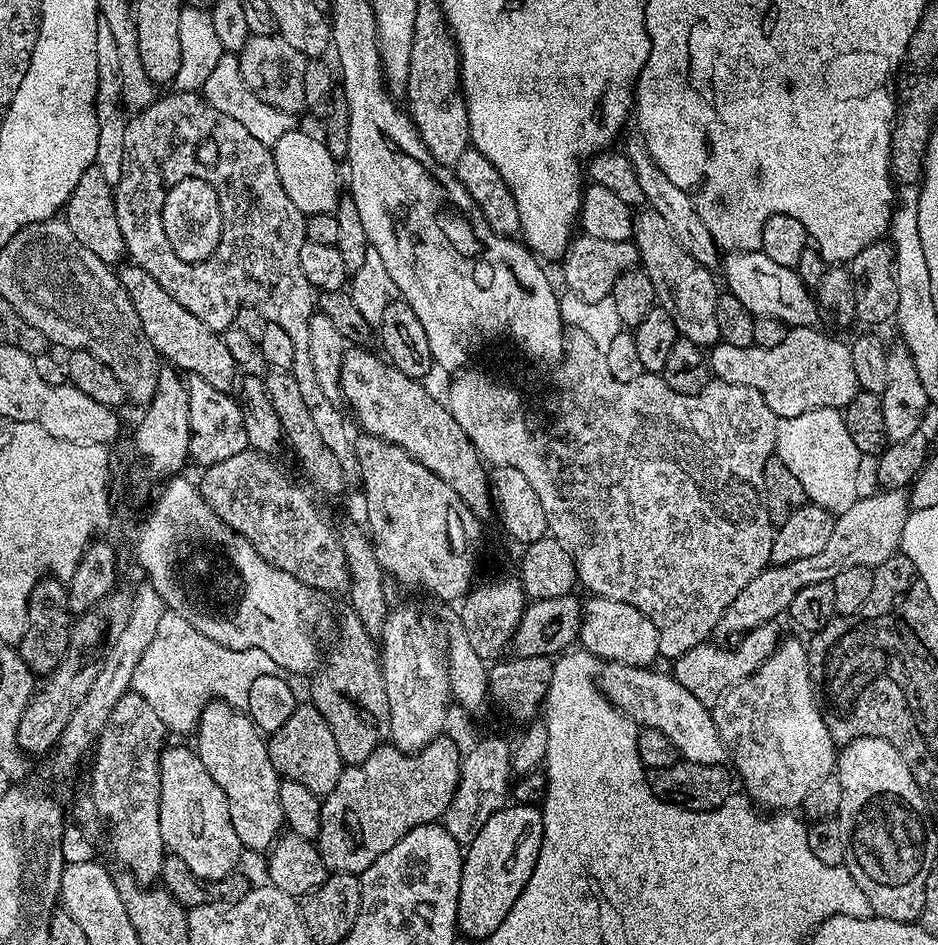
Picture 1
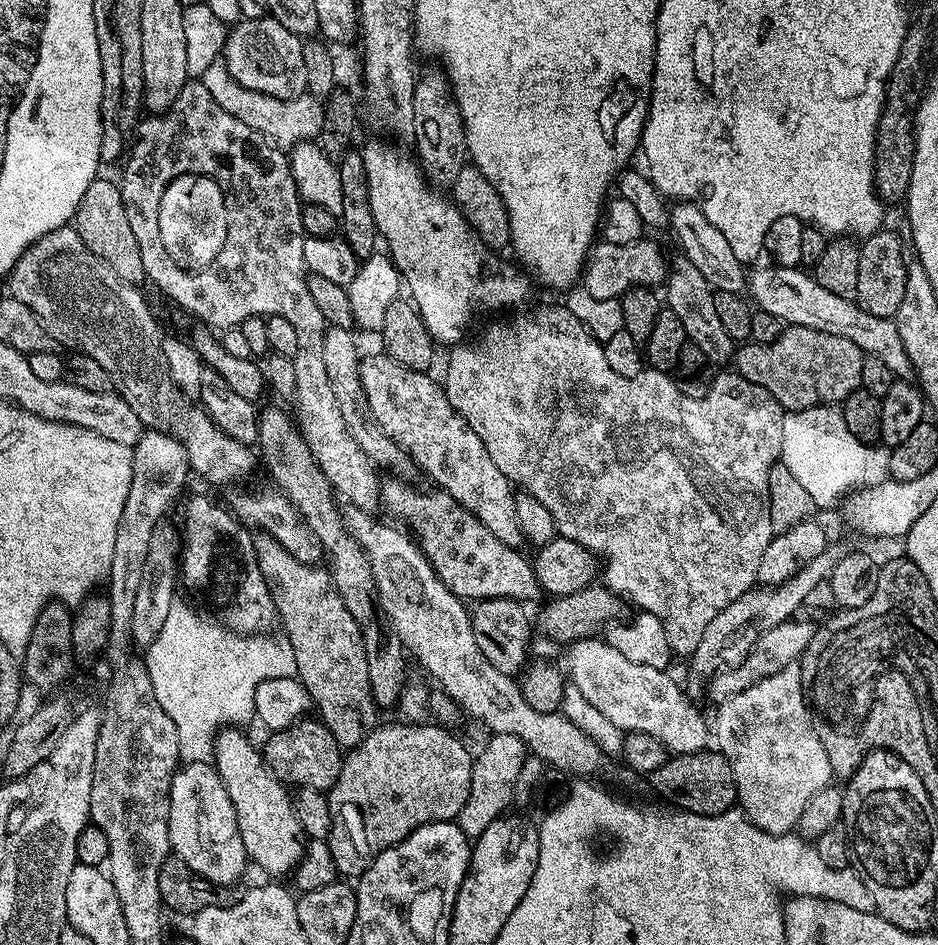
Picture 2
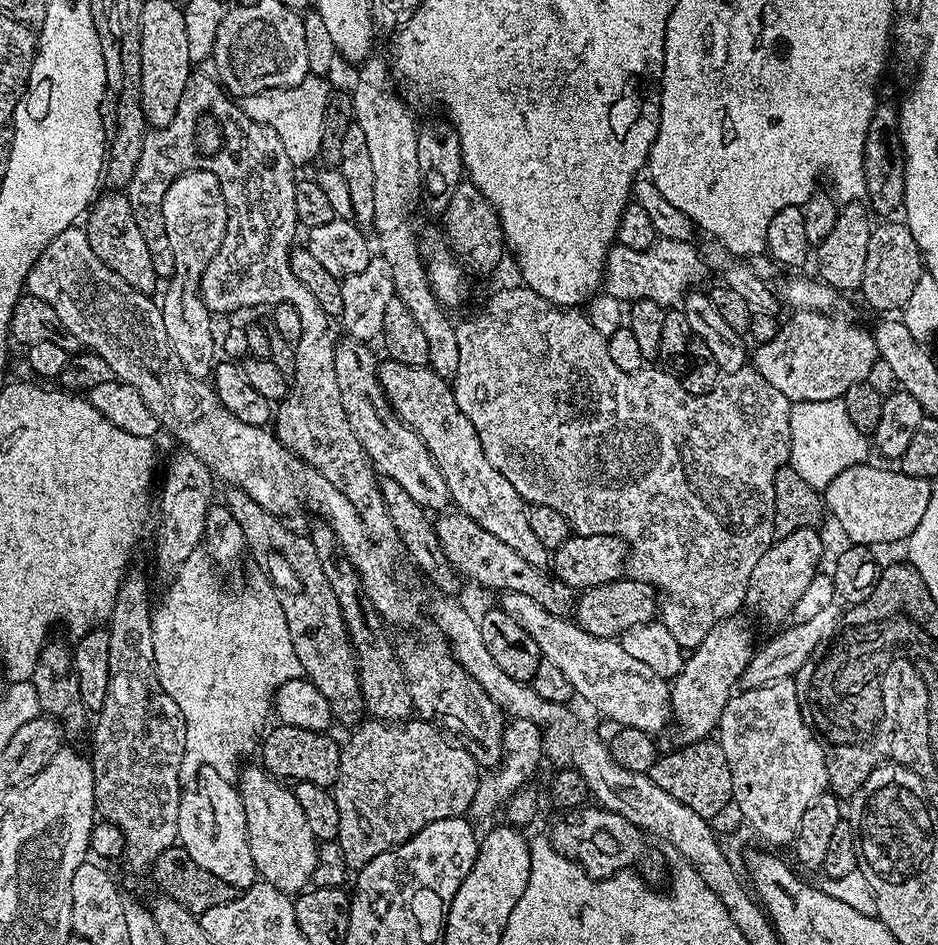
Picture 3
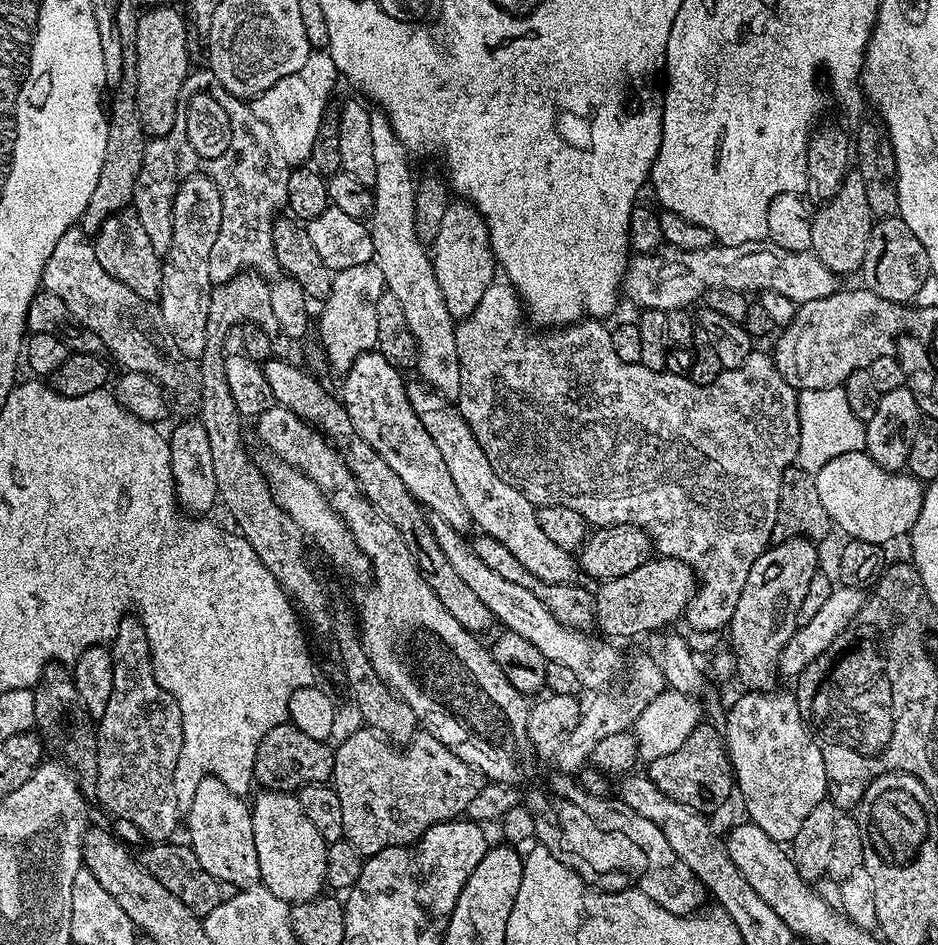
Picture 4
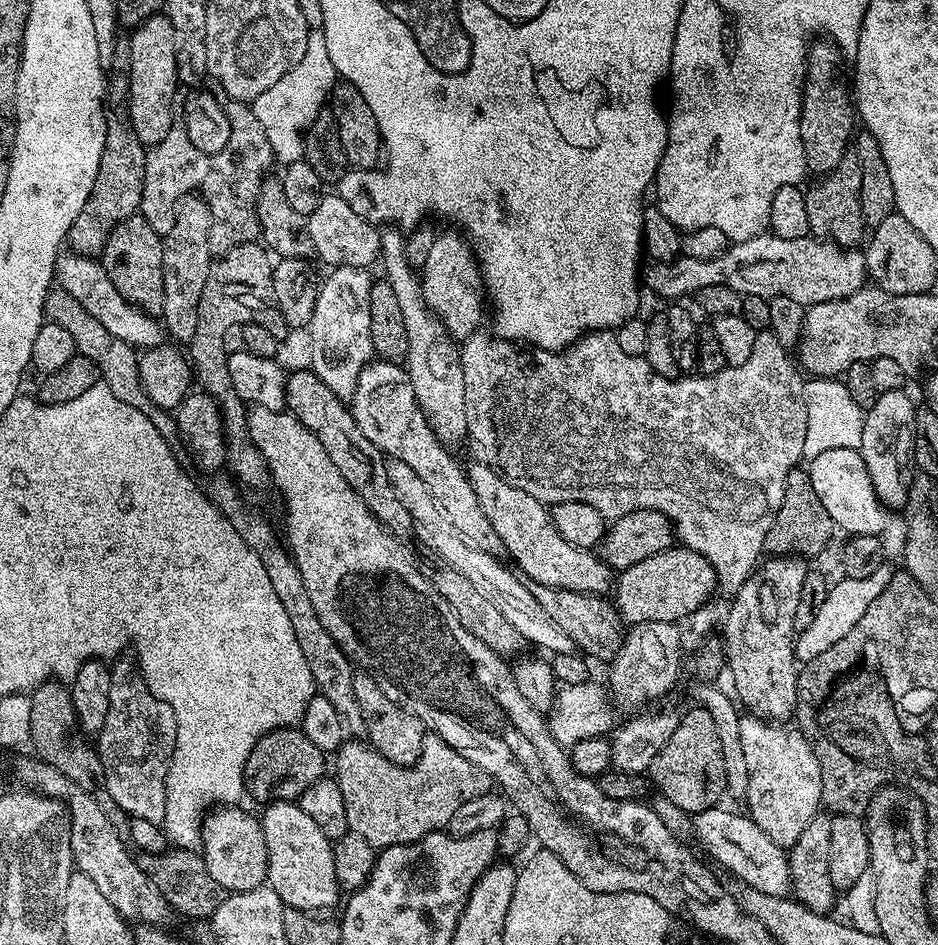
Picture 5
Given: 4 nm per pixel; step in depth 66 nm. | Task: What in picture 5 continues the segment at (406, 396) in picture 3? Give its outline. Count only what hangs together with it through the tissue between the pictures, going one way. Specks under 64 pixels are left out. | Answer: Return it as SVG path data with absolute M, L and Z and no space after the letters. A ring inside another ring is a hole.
M479 463L467 465L470 486L474 494L478 494L478 502L482 510L486 510L490 526L494 526L494 532L502 538L507 555L512 555L511 563L528 580L551 588L585 592L590 596L613 591L613 569L595 551L570 546L570 542L566 542L566 538L562 538L562 534L558 534L558 530L552 525L549 509L541 500L535 500L530 494L526 494L526 490L518 490L508 483L491 464Z

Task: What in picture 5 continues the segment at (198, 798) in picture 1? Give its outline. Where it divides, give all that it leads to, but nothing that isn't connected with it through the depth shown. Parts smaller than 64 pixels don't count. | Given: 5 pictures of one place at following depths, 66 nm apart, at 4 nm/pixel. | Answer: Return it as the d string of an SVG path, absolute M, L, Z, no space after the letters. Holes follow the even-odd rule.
M224 806L219 811L209 811L202 825L202 855L206 870L210 870L214 882L218 882L228 894L265 887L268 878L264 825L242 809L240 806Z

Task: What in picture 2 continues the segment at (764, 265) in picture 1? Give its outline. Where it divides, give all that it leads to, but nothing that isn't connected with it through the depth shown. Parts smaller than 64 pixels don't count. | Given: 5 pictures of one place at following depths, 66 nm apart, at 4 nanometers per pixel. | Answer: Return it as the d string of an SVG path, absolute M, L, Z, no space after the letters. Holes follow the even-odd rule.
M767 267L756 268L753 272L751 269L746 276L747 295L759 311L774 314L774 318L783 320L788 326L796 324L809 327L810 330L822 330L822 334L838 334L838 338L850 338L854 346L858 346L866 354L878 357L882 363L890 366L893 377L904 378L907 377L904 375L913 371L911 360L906 354L906 346L898 334L895 319L875 316L862 310L855 300L838 298L838 294L830 294L826 286L818 283L815 275L799 267Z

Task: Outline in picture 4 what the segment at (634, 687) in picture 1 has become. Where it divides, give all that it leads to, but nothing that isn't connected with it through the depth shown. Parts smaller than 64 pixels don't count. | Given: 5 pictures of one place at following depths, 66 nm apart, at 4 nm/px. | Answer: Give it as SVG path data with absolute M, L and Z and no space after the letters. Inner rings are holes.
M433 515L430 523L442 554L450 558L458 578L462 578L462 582L466 582L466 586L470 586L470 590L474 590L474 594L482 598L493 617L499 623L501 620L507 631L522 634L526 642L531 642L532 645L538 646L538 650L542 650L548 661L570 666L584 688L611 685L621 675L620 652L612 645L615 643L605 642L603 639L595 640L594 637L588 636L592 634L587 631L562 626L562 622L558 622L558 618L554 618L554 614L550 614L550 610L546 610L546 606L538 602L538 598L534 598L530 590L516 585L515 582L506 582L502 574L490 570L490 566L486 566L486 562L482 562L482 558L478 558L478 554L472 550L471 543L467 539L464 541L465 537L454 531L441 516Z

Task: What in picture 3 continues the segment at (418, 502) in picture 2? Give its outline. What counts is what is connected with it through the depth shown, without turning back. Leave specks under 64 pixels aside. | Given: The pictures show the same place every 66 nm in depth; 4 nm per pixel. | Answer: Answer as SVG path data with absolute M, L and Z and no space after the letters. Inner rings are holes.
M448 510L441 516L444 517L440 521L437 519L434 524L438 542L442 546L446 558L452 563L452 571L463 577L465 581L473 580L474 583L481 584L484 588L493 588L496 594L505 592L526 594L527 597L534 598L534 602L538 602L538 606L546 606L546 610L550 610L556 616L564 616L573 611L573 588L553 578L547 571L535 568L530 562L526 562L526 558L522 558L522 554L518 554L510 546L506 546L506 542L494 538L494 534L490 534L490 530L482 530L482 526L478 526L478 522L474 522L466 513L459 510Z

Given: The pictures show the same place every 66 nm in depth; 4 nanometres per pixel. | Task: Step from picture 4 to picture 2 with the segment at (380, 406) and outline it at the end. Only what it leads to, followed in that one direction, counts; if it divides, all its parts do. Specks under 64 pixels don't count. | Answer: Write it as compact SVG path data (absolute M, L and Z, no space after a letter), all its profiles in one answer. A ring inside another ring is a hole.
M332 325L325 329L322 342L324 373L330 378L330 387L334 390L334 398L338 398L338 407L342 410L342 418L346 418L346 426L352 432L352 437L356 439L358 446L362 446L362 450L366 450L366 454L372 459L373 464L381 469L389 468L392 471L389 473L395 474L397 477L407 477L409 475L407 472L414 468L412 457L399 444L394 443L392 437L387 436L366 411L364 391L360 381L362 352L356 349L356 340L352 334L351 329Z

